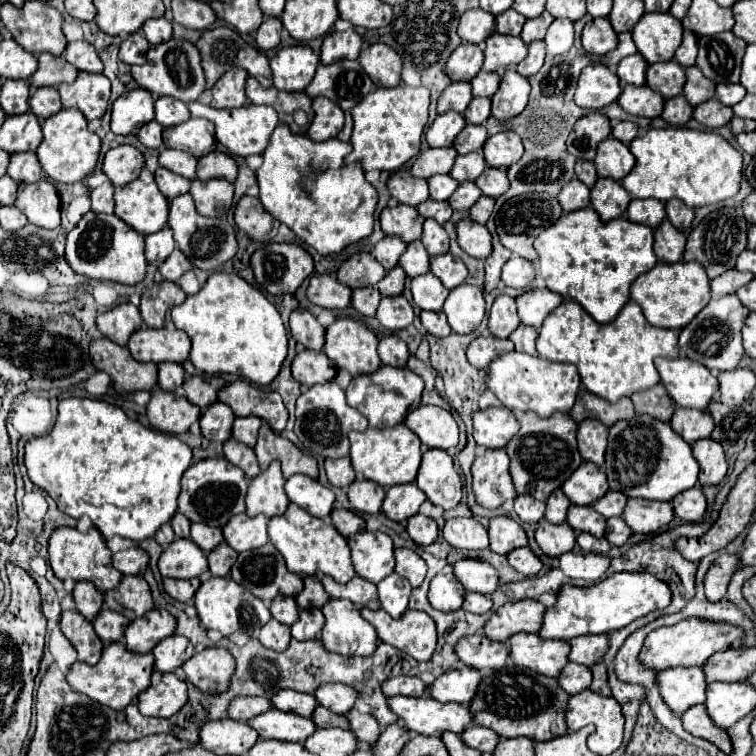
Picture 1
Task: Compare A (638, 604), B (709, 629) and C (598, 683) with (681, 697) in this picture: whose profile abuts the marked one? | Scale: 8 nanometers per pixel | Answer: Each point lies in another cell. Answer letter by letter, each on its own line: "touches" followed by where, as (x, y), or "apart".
A: apart
B: touches (679, 666)
C: apart

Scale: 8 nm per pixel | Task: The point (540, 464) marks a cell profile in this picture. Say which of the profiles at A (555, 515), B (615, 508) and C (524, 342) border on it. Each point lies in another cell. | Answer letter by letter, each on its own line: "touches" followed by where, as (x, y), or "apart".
A: touches (552, 491)
B: apart
C: apart

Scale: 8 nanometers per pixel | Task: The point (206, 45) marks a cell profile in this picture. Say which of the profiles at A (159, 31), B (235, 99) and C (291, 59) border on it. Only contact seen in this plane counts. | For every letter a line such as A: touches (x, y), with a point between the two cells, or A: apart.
A: apart
B: touches (227, 71)
C: touches (271, 73)

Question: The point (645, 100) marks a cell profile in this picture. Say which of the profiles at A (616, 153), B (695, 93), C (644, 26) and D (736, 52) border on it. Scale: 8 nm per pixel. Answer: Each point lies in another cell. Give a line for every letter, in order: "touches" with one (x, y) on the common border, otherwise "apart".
A: apart
B: apart
C: apart
D: apart

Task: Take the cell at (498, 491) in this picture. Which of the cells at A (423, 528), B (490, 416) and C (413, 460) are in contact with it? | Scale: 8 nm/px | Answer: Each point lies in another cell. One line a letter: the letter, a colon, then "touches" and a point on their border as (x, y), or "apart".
A: apart
B: touches (494, 448)
C: apart

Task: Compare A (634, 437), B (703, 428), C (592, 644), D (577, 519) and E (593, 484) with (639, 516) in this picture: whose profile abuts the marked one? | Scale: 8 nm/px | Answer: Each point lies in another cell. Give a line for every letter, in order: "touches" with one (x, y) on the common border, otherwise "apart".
A: touches (649, 499)
B: apart
C: apart
D: apart
E: apart

